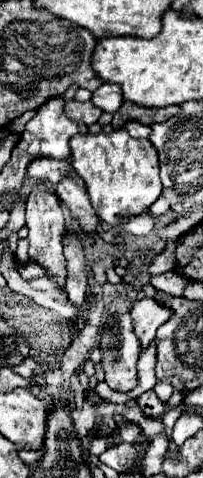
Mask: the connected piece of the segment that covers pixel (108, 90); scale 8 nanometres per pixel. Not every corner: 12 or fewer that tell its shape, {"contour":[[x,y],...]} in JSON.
{"contour":[[101,84],[91,102],[115,114],[121,104],[119,84]]}

